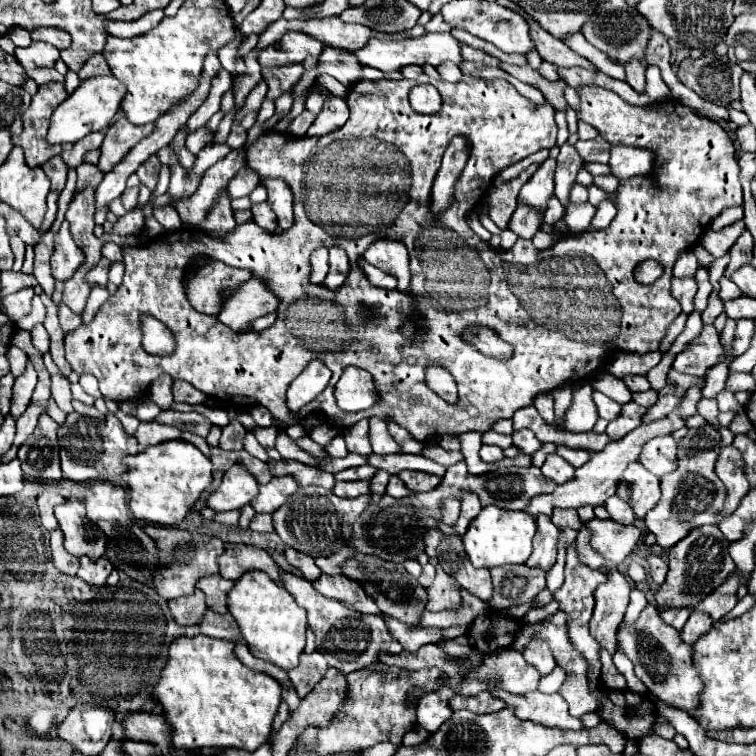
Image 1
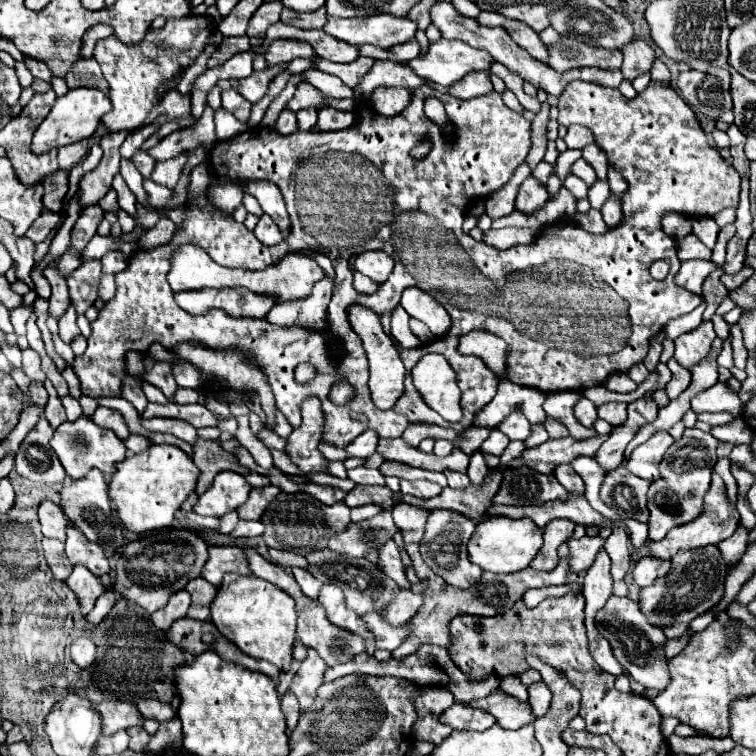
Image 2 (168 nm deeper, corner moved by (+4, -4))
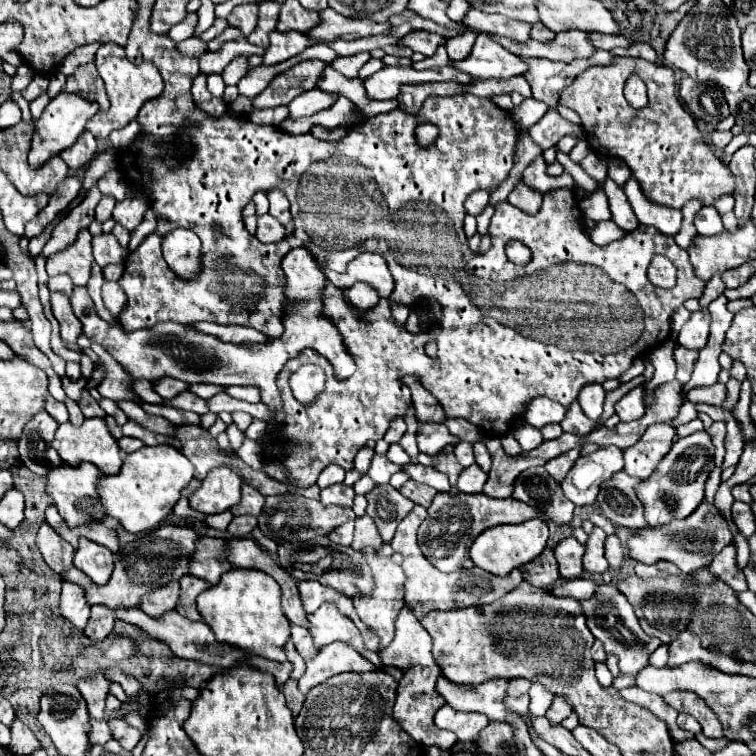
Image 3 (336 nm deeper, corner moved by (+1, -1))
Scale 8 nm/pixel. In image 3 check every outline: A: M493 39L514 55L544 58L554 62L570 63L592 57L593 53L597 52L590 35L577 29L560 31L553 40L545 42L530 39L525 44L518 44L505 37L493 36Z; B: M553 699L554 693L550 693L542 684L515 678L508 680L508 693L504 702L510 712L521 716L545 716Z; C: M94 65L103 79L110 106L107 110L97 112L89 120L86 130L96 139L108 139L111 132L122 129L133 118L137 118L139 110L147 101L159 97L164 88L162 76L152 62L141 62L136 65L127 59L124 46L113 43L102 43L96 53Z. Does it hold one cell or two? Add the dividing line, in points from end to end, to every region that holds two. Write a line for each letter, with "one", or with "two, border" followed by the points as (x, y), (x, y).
A: one
B: two, border (532, 682), (529, 687), (528, 713)
C: one

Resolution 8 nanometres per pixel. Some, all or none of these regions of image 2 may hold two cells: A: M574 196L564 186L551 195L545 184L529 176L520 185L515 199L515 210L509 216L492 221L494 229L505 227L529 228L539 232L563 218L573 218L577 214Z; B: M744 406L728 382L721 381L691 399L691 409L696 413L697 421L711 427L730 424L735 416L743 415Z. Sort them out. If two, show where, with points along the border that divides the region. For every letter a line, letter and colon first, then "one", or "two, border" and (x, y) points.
A: two, border (551, 195), (531, 214), (525, 214), (515, 209)
B: two, border (697, 415), (700, 412), (727, 411), (734, 416)

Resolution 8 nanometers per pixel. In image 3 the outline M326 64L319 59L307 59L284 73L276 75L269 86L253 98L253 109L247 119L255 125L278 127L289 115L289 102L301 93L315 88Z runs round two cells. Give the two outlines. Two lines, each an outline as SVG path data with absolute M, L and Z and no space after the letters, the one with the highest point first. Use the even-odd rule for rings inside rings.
M307 59L294 65L284 73L276 75L269 86L253 98L253 109L270 109L270 107L289 106L289 102L301 93L315 88L315 82L322 75L326 64L319 59Z
M281 105L277 107L270 107L270 109L254 109L249 115L247 115L247 119L251 120L255 125L273 125L274 127L278 127L284 120L287 119L289 115L288 106Z

